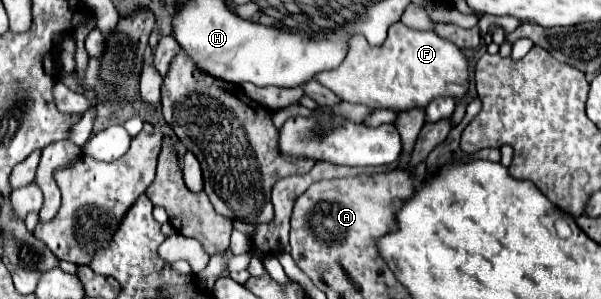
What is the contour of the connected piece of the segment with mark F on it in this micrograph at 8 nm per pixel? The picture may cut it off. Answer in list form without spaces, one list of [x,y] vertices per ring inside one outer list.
[[[402,22],[388,28],[388,38],[378,48],[372,48],[364,36],[350,38],[350,50],[344,62],[334,70],[318,74],[316,80],[346,102],[394,112],[426,108],[440,96],[462,100],[470,86],[468,60],[456,44],[440,38],[432,30],[412,30]]]

